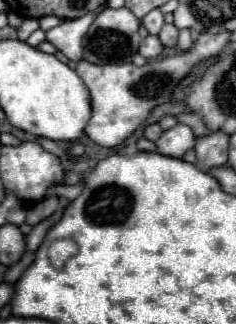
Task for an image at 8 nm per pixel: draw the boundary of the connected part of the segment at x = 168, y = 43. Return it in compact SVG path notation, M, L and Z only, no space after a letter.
M164 25L162 31L158 33L158 37L160 37L164 47L174 47L176 39L178 39L178 29L174 25Z

